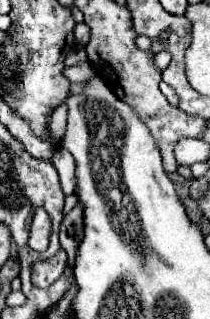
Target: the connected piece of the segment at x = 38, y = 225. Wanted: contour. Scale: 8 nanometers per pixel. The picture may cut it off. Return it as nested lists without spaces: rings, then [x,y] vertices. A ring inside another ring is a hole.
[[[37,210],[33,216],[33,224],[31,224],[31,238],[29,238],[29,246],[37,252],[47,250],[49,246],[49,234],[51,234],[51,218],[45,210]]]

